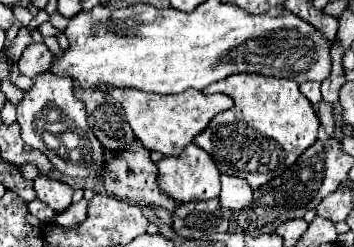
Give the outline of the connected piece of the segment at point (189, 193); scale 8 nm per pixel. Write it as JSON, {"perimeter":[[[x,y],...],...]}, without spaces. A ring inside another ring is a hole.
{"perimeter":[[[188,144],[188,148],[180,152],[180,156],[166,156],[158,162],[158,184],[168,196],[178,202],[200,202],[216,198],[220,194],[220,172],[208,152],[204,152],[196,144]]]}

